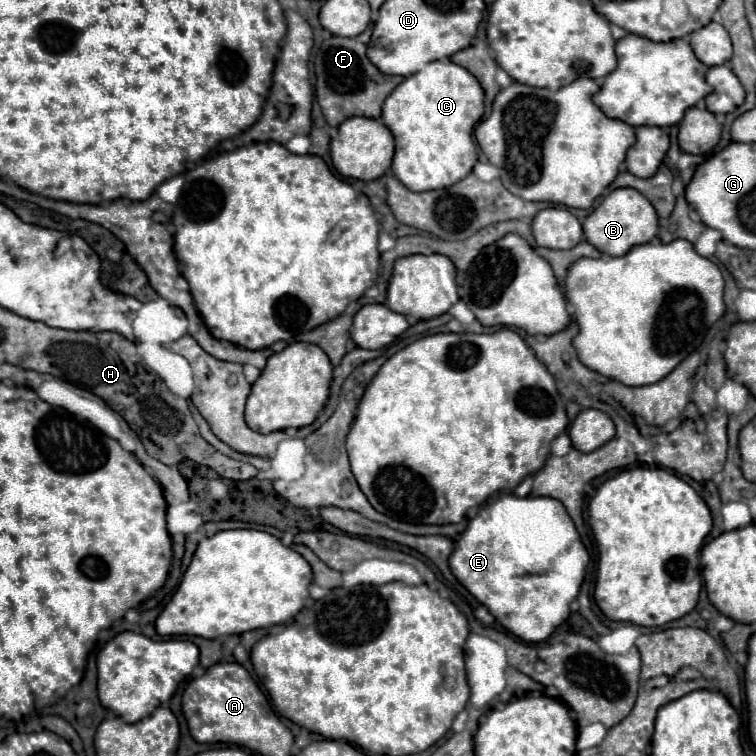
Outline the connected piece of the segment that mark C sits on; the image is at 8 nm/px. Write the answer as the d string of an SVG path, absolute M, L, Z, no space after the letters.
M437 60L427 64L421 72L407 76L385 100L381 120L391 130L395 140L393 156L393 174L413 192L439 190L453 186L463 180L477 162L477 150L473 144L473 128L485 114L485 92L477 78L463 66L453 64L451 60Z

